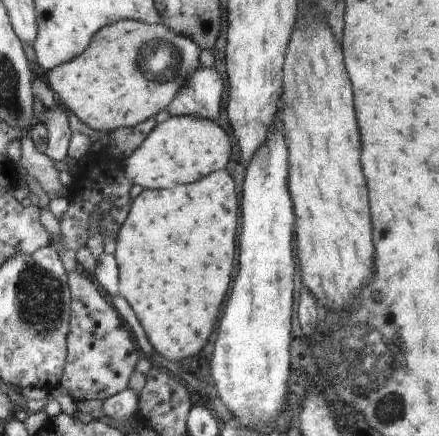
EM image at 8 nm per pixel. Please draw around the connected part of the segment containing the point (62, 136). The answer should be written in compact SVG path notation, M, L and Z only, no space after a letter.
M58 101L56 108L48 108L49 150L48 155L56 160L68 158L73 140L69 111Z

